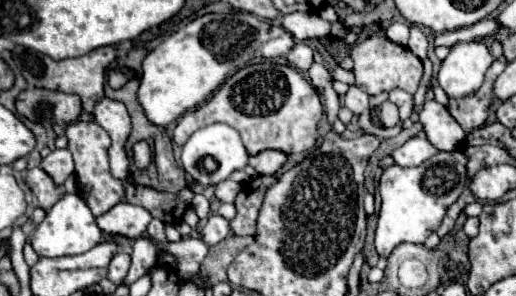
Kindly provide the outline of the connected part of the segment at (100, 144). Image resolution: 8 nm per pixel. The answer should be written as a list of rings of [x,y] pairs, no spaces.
[[[72,122],[66,128],[66,136],[68,136],[68,150],[72,152],[74,164],[76,164],[80,196],[86,200],[94,216],[102,216],[112,206],[124,200],[124,182],[116,180],[108,168],[110,136],[96,122]]]

